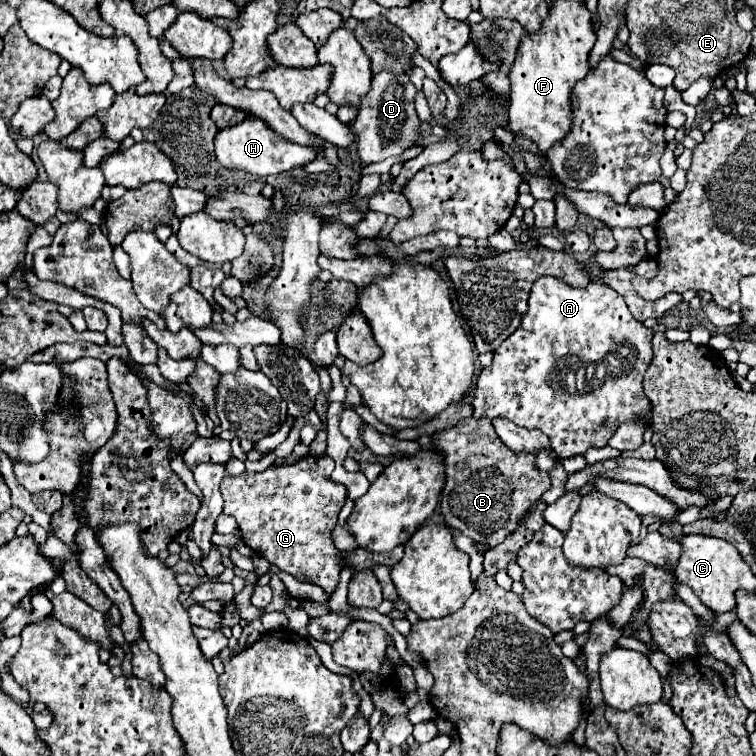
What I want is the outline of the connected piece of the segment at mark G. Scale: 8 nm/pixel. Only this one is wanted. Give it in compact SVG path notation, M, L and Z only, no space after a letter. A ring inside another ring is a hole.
M305 455L295 463L271 465L261 473L243 473L237 477L225 477L221 483L221 495L225 499L223 513L235 517L243 543L255 553L265 557L279 571L291 573L303 583L313 583L321 587L329 597L337 589L339 571L341 571L341 553L333 545L331 533L337 525L337 515L347 499L347 489L341 483L331 481L331 471L335 463L329 455Z

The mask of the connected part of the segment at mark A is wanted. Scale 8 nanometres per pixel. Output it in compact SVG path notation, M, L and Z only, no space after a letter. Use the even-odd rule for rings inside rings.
M541 277L533 283L531 289L531 297L529 297L529 309L521 319L521 325L517 327L517 331L513 335L509 335L499 349L493 353L493 363L489 367L485 367L475 383L475 395L473 395L473 417L487 417L493 419L497 415L513 421L519 427L525 429L539 429L541 433L545 433L551 441L551 449L557 453L559 459L565 457L573 457L573 455L583 455L587 449L591 447L605 447L607 441L613 437L613 433L617 431L617 427L625 421L635 421L637 417L649 417L651 413L651 405L649 399L643 393L643 375L653 359L653 349L651 349L651 337L653 337L653 329L643 327L641 321L637 321L631 311L627 309L623 297L609 289L609 285L605 283L597 283L591 281L587 287L571 287L567 283L563 283L561 279L551 279L551 277Z

